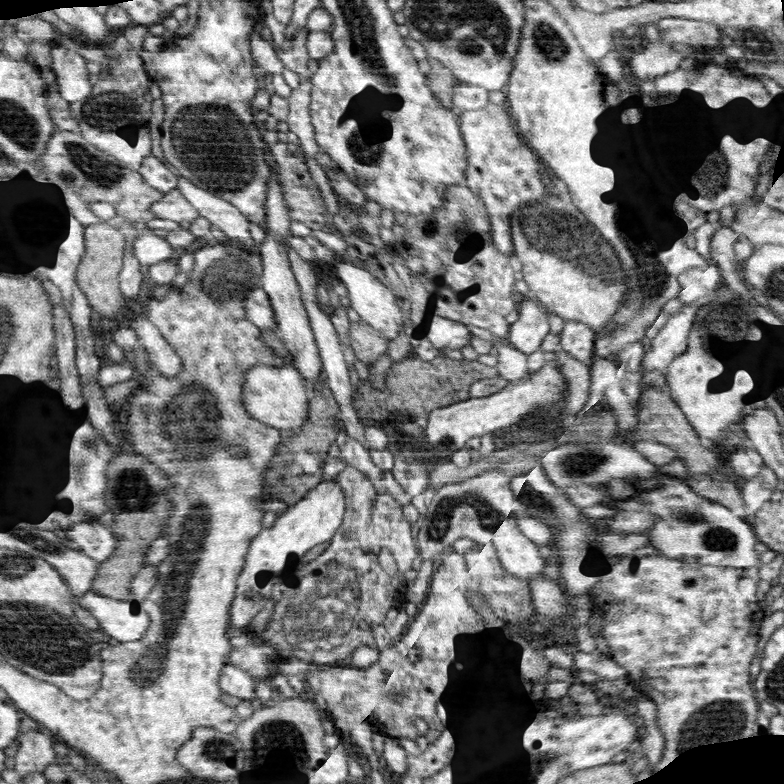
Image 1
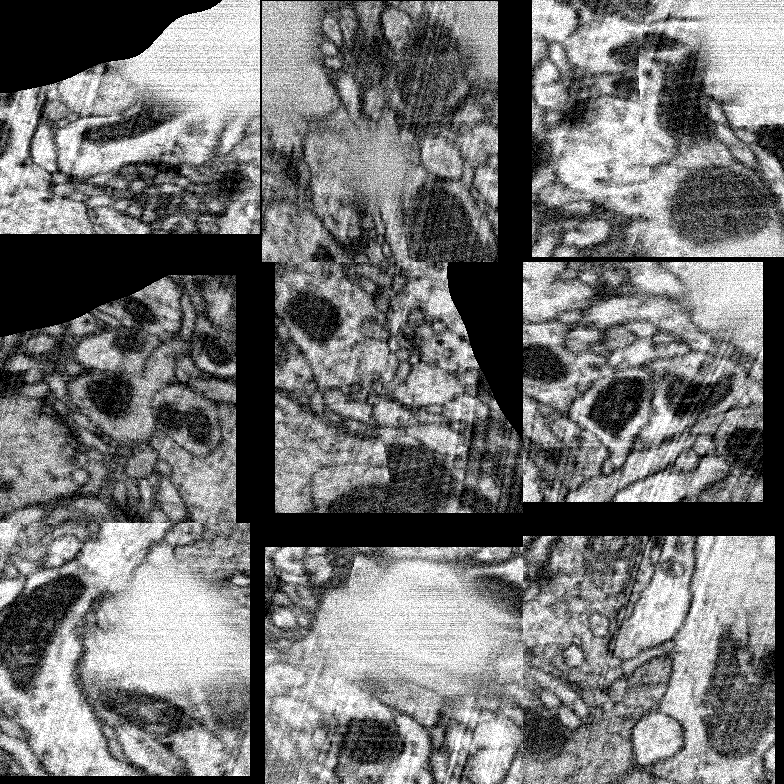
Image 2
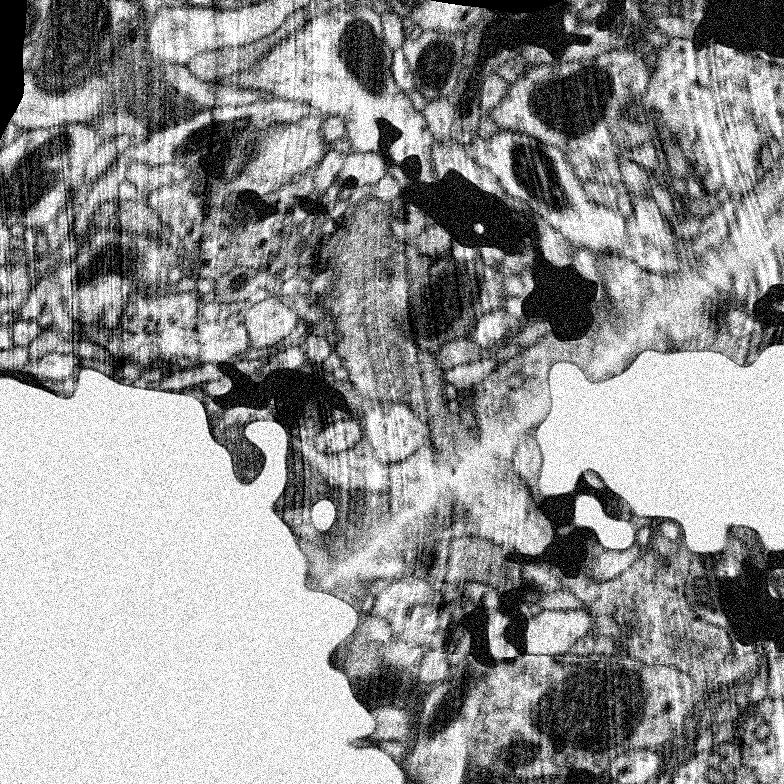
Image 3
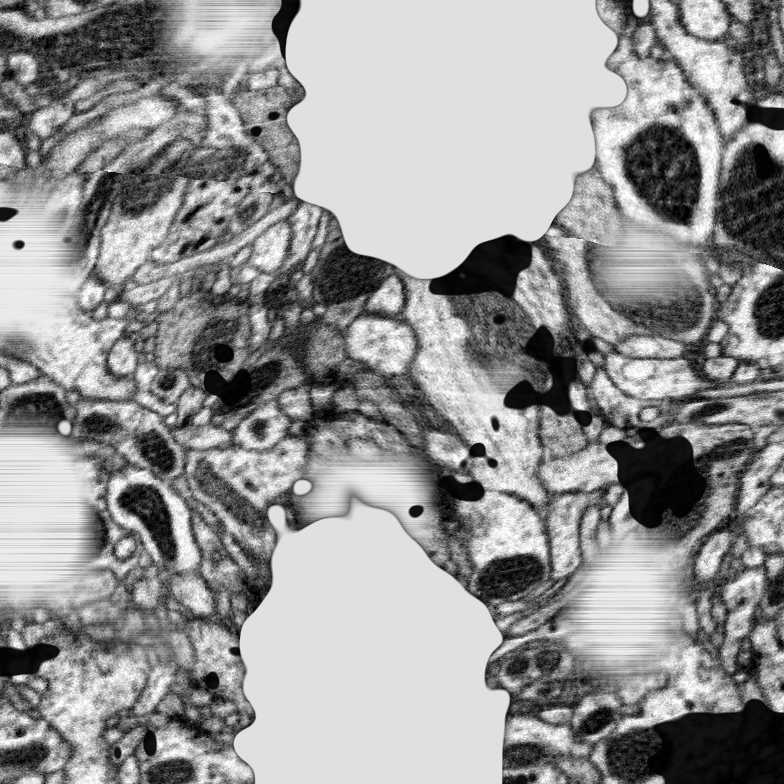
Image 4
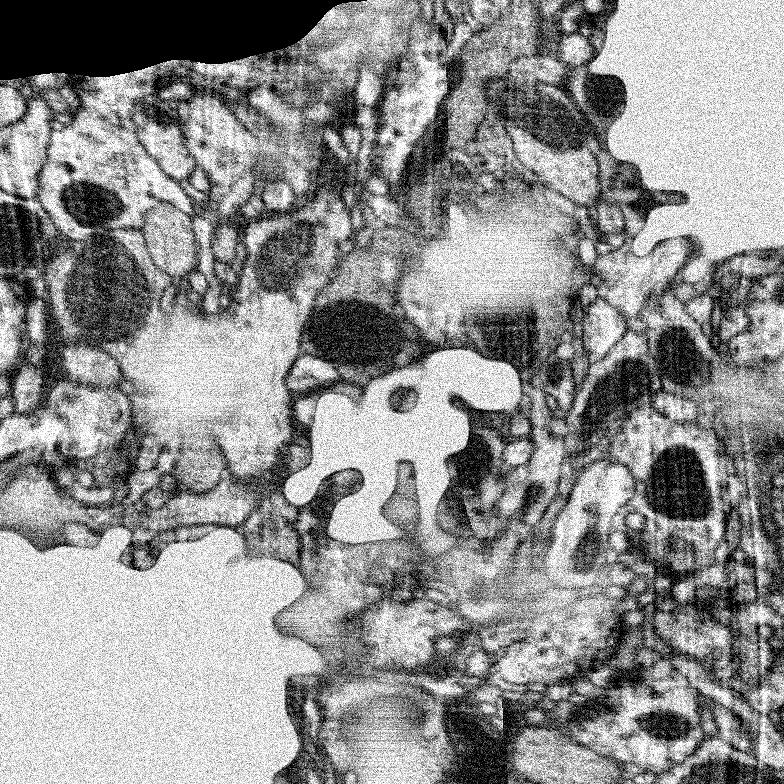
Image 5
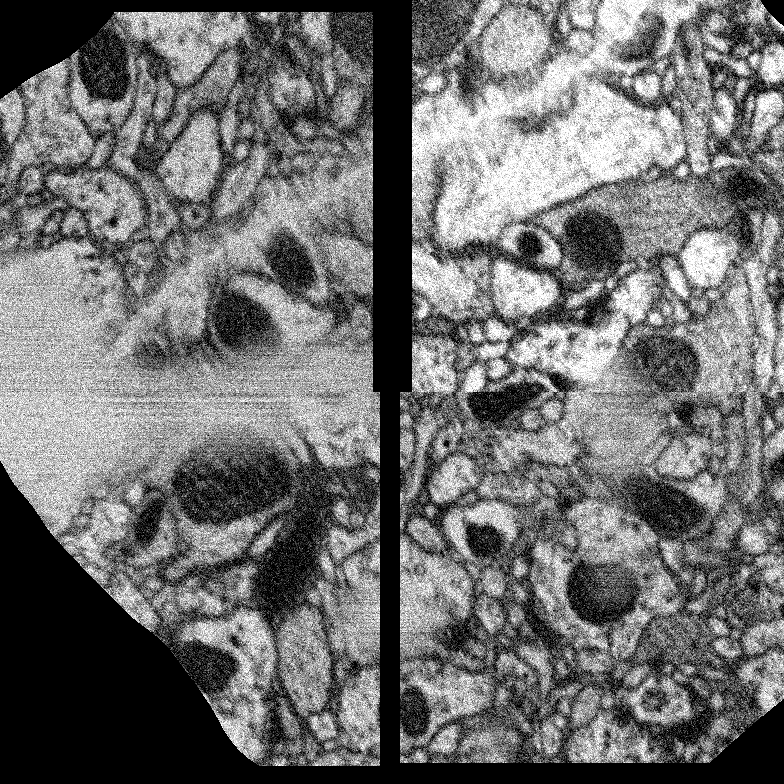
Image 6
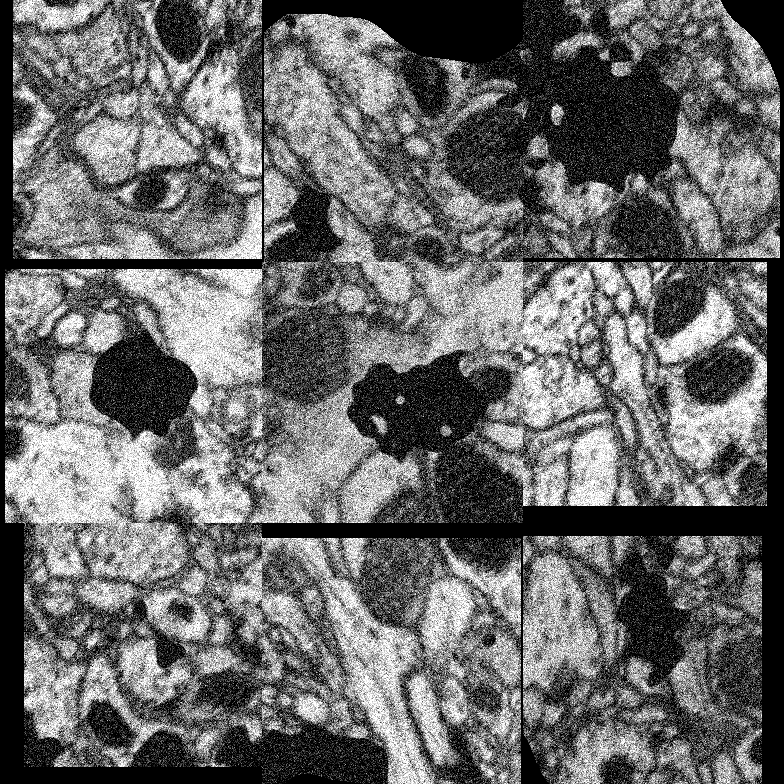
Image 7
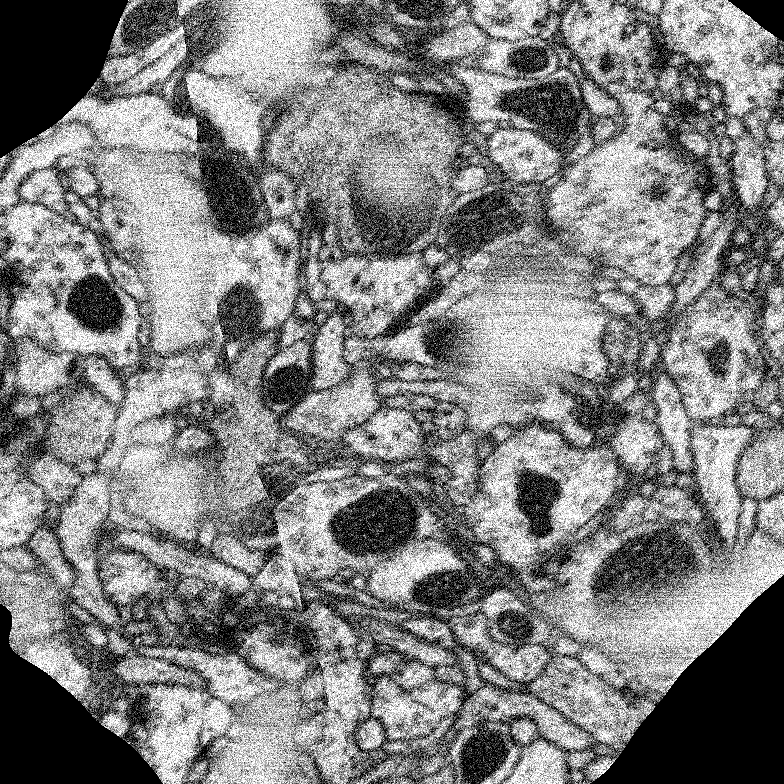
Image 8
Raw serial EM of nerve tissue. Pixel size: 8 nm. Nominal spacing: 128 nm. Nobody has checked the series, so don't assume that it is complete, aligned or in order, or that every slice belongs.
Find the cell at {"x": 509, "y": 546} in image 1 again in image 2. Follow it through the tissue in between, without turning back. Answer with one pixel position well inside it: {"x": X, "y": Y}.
{"x": 645, "y": 274}

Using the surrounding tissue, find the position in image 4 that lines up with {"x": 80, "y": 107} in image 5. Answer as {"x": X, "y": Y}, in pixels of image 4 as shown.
{"x": 632, "y": 32}

